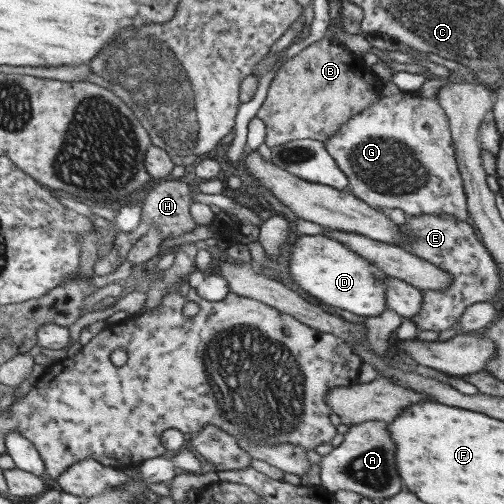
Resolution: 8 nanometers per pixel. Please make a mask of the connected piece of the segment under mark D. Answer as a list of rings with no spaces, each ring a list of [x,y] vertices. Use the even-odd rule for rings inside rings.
[[[323,234],[300,235],[292,248],[288,266],[291,278],[321,304],[352,312],[363,319],[386,309],[384,278],[387,276],[360,254],[353,253],[343,241]]]

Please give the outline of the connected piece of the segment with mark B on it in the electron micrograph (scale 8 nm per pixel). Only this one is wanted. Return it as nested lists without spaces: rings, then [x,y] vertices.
[[[321,38],[278,67],[258,118],[267,127],[266,144],[271,149],[292,140],[324,142],[345,121],[359,115],[381,97],[382,82],[341,42]]]

